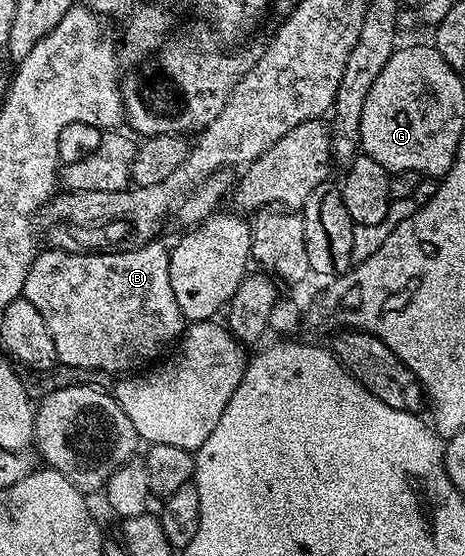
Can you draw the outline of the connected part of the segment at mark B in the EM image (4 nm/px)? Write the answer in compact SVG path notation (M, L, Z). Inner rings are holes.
M148 241L145 247L136 247L133 251L92 251L89 250L87 253L84 251L57 251L55 249L44 249L37 254L36 259L30 265L30 273L26 273L26 285L24 286L24 294L23 298L28 299L30 301L30 305L34 305L34 309L38 309L38 313L42 313L42 321L46 321L46 329L50 329L50 337L54 337L54 349L56 350L57 360L65 367L81 367L82 369L98 369L99 371L106 371L109 373L115 373L115 371L120 371L116 373L128 373L133 369L143 368L145 365L151 364L159 351L167 352L169 348L173 346L179 340L185 326L186 320L184 314L180 311L180 303L174 297L174 289L172 288L172 278L170 277L170 251L166 246L163 247L160 243L152 243L156 241Z

